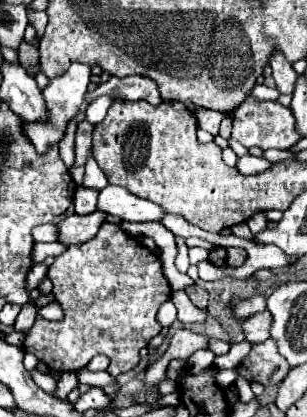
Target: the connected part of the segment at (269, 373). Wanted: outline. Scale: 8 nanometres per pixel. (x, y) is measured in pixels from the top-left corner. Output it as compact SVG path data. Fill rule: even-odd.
M271 339L251 347L247 359L243 359L237 367L239 377L245 377L249 383L257 381L261 385L279 385L287 371L287 361L279 355Z

